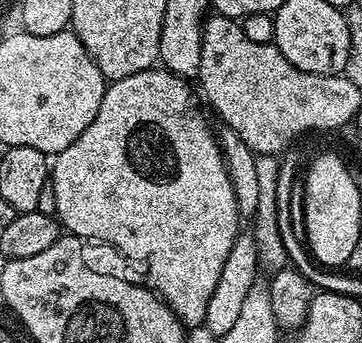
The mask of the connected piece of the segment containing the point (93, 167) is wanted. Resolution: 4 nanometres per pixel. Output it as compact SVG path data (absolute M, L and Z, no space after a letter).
M163 67L138 71L134 75L126 75L126 79L111 82L104 90L102 107L98 107L98 115L94 115L94 123L90 123L90 127L86 127L86 131L82 131L82 135L78 135L78 139L74 139L74 143L70 143L70 147L55 154L50 165L50 180L54 187L55 202L57 203L55 216L71 236L81 239L93 237L96 241L105 241L106 244L113 245L122 256L137 261L145 269L145 279L143 278L143 280L146 282L147 288L151 289L164 304L174 311L174 315L180 320L181 325L185 327L198 325L200 327L204 325L206 319L210 295L214 295L214 287L218 287L218 279L222 279L222 267L225 266L230 249L234 247L237 236L241 232L242 218L238 211L238 203L235 202L234 187L231 186L224 156L220 153L217 134L214 129L212 133L203 111L200 110L201 102L198 97L198 102L196 102L196 97L188 85L191 84L185 78L169 73Z

